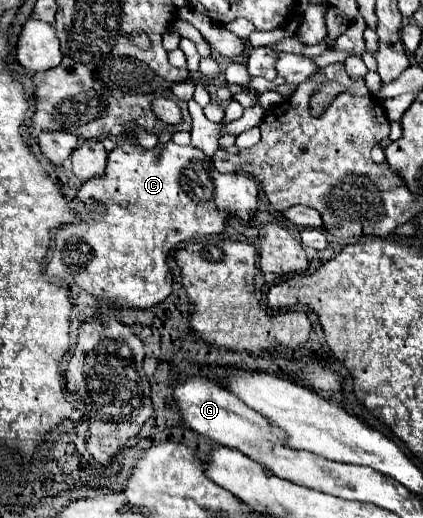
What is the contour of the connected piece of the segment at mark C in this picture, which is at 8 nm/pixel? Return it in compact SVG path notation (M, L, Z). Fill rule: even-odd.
M168 141L152 151L142 151L136 143L124 143L108 155L106 175L86 181L76 197L88 207L88 213L56 231L54 255L46 273L64 279L68 285L78 285L100 301L130 309L148 309L172 293L172 273L166 265L168 253L182 241L221 234L226 217L238 217L242 221L252 219L258 203L258 185L244 173L218 173L212 159L190 145L180 147Z

